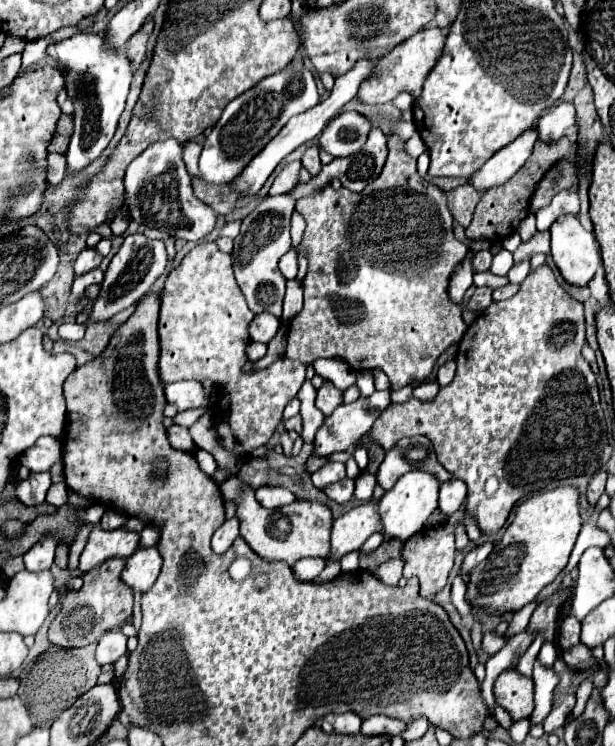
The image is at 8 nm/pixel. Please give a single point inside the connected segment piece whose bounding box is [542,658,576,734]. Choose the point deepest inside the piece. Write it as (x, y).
(564, 700)

